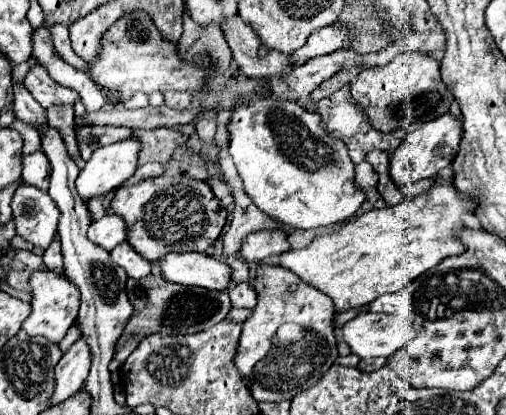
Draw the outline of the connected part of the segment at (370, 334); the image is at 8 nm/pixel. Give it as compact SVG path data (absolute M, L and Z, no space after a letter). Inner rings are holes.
M359 312L355 318L343 324L341 334L351 352L359 358L387 358L415 338L411 322L399 320L393 314L375 312Z

